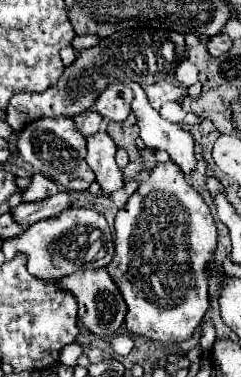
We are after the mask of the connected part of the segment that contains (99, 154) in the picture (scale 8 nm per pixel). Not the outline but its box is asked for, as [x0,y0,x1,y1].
[87,130,123,196]

